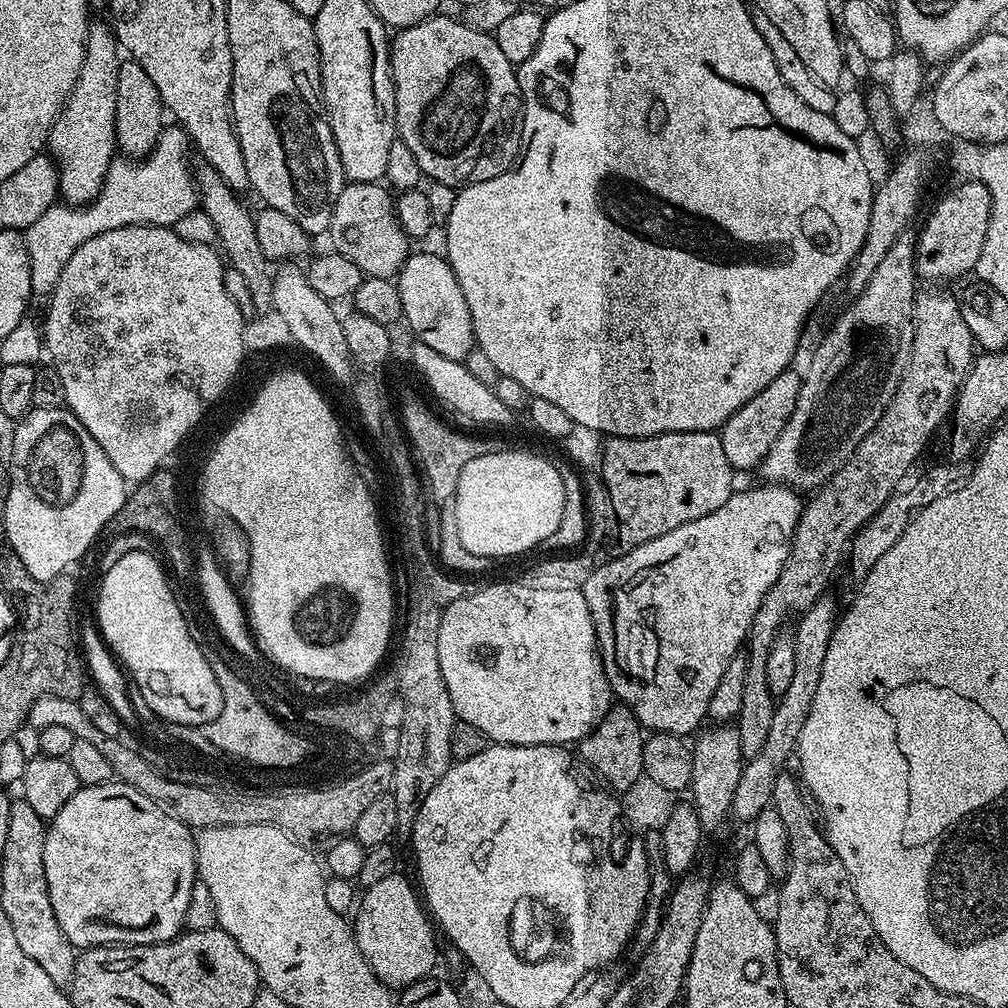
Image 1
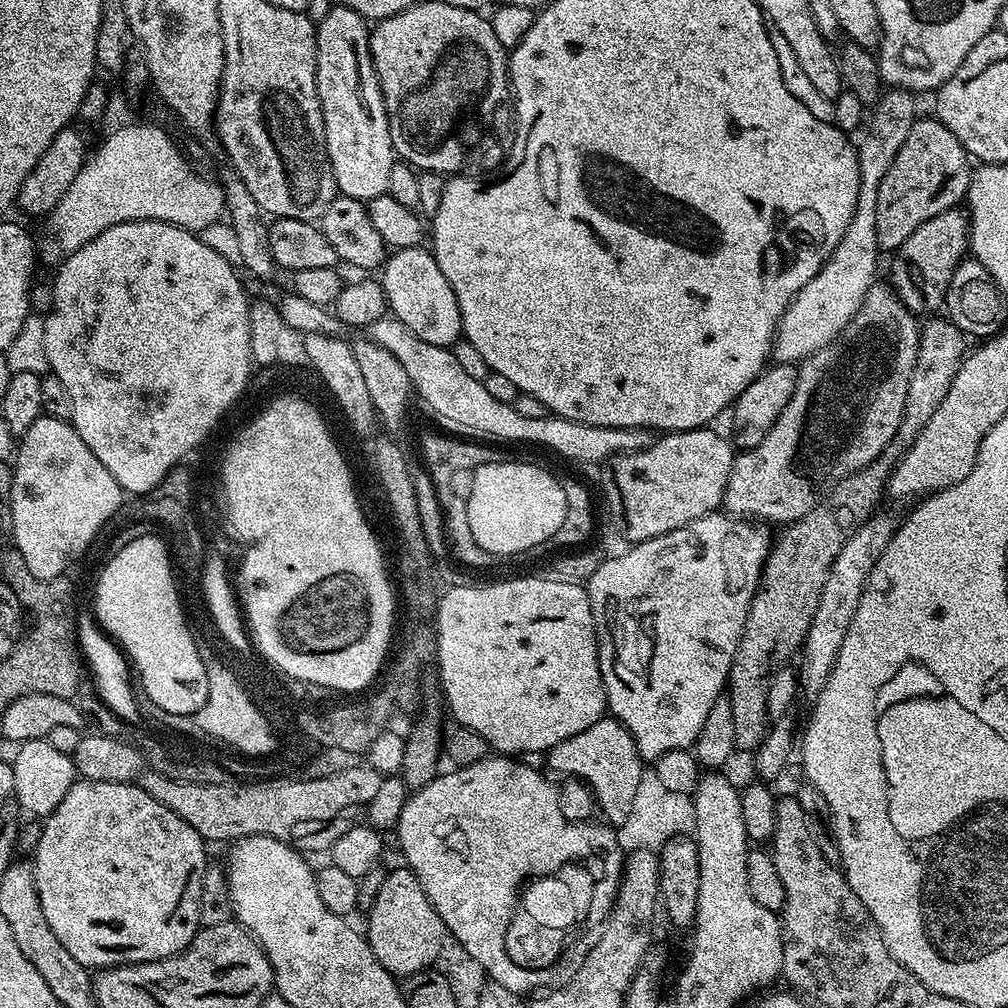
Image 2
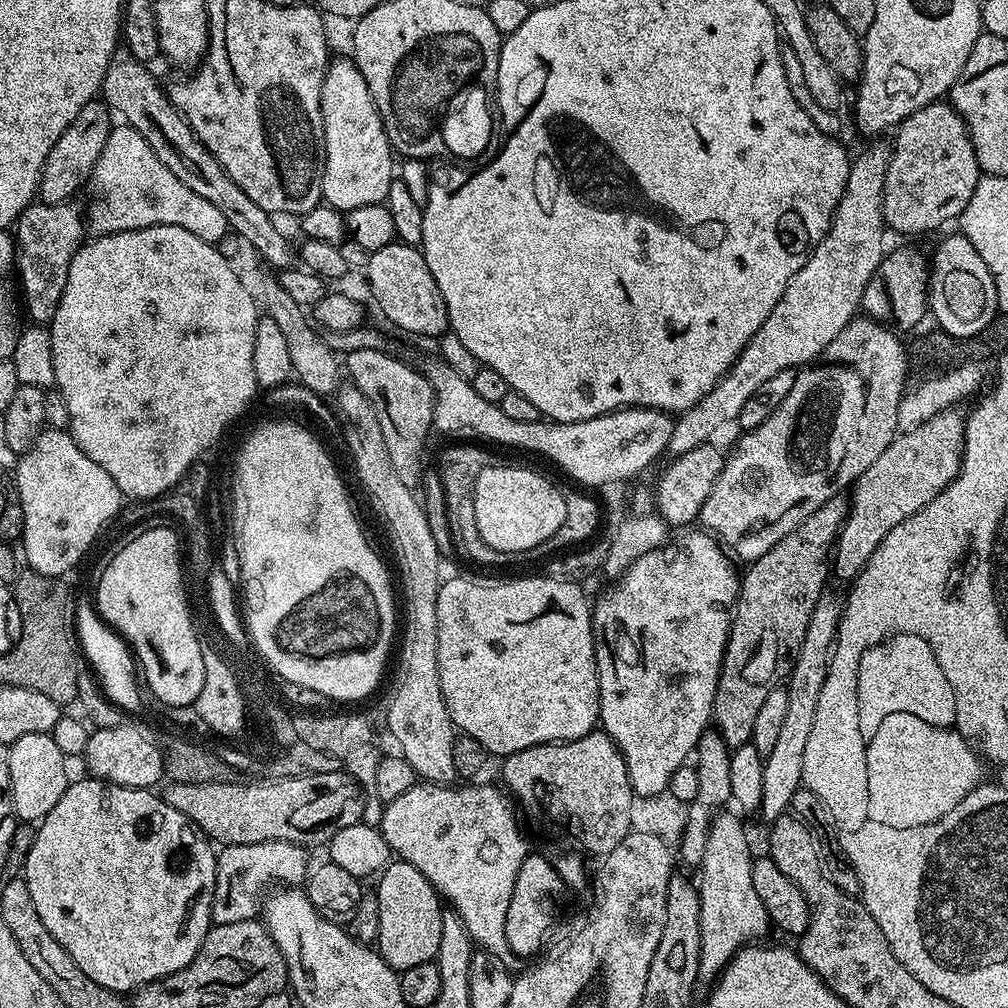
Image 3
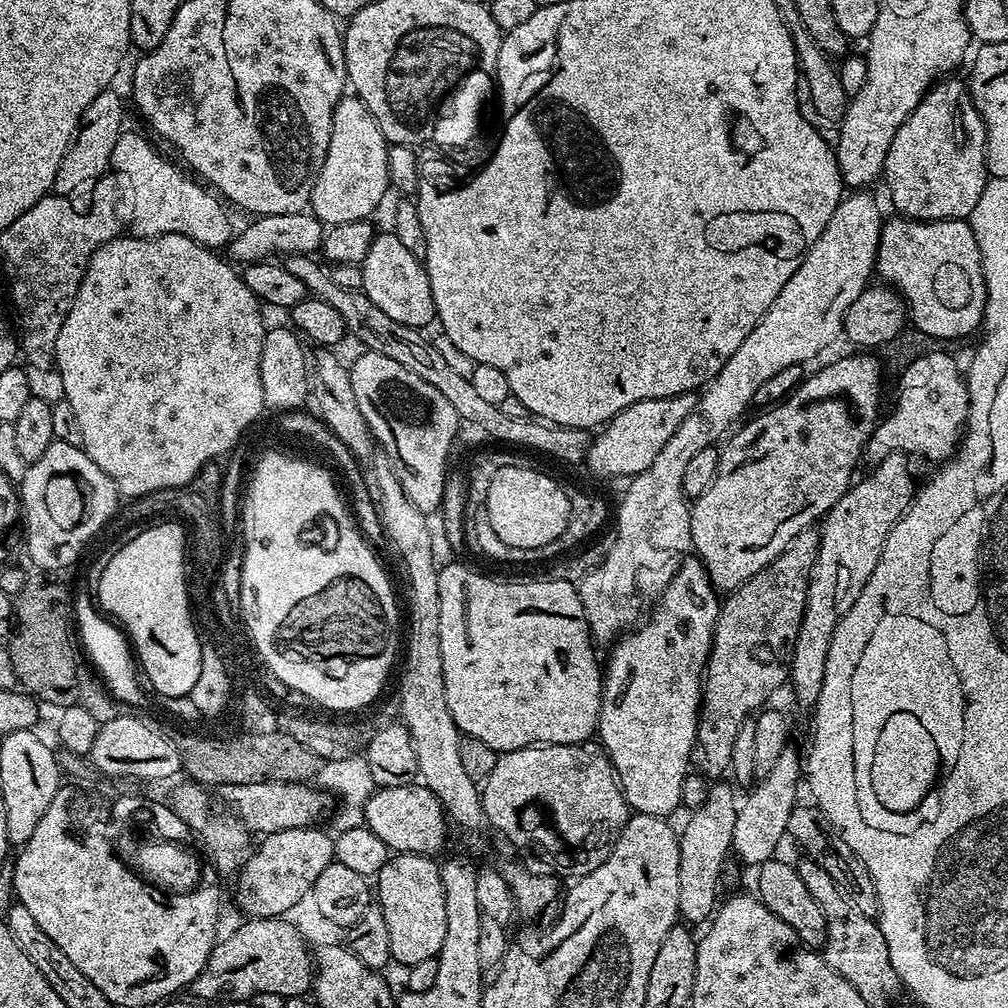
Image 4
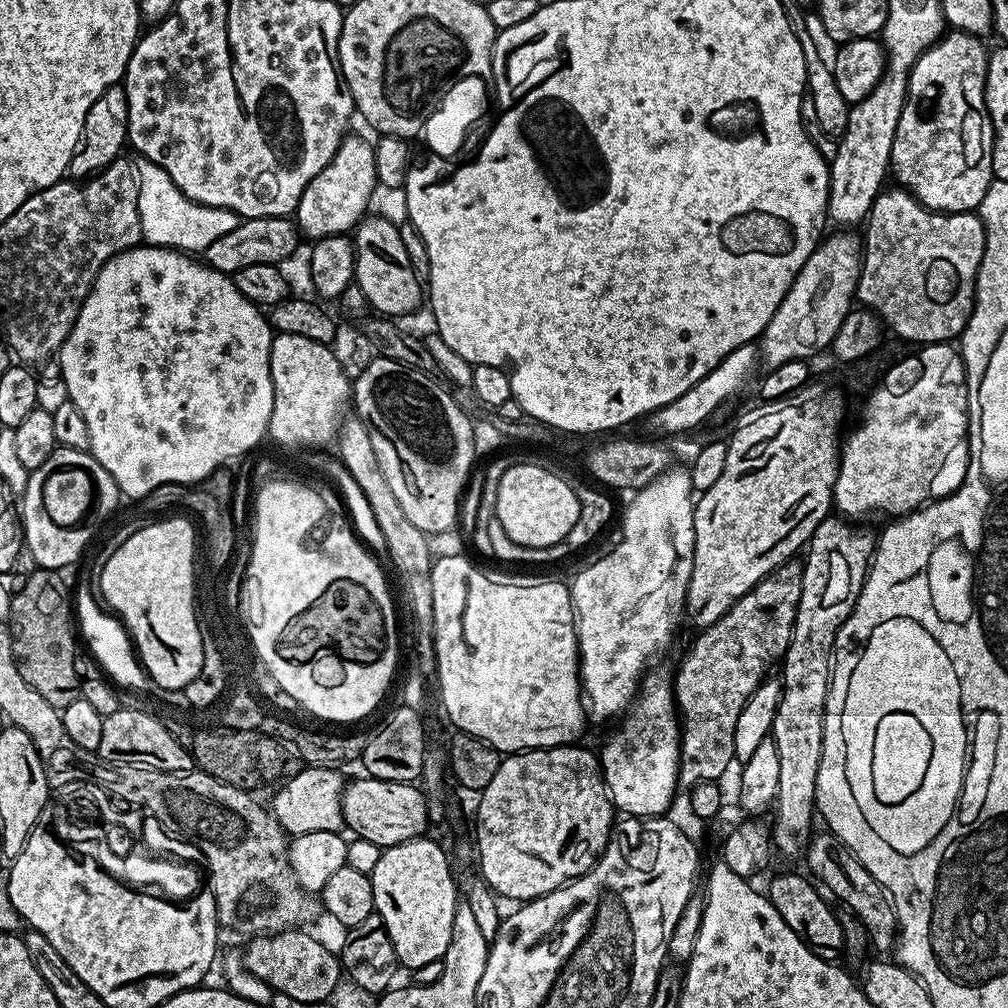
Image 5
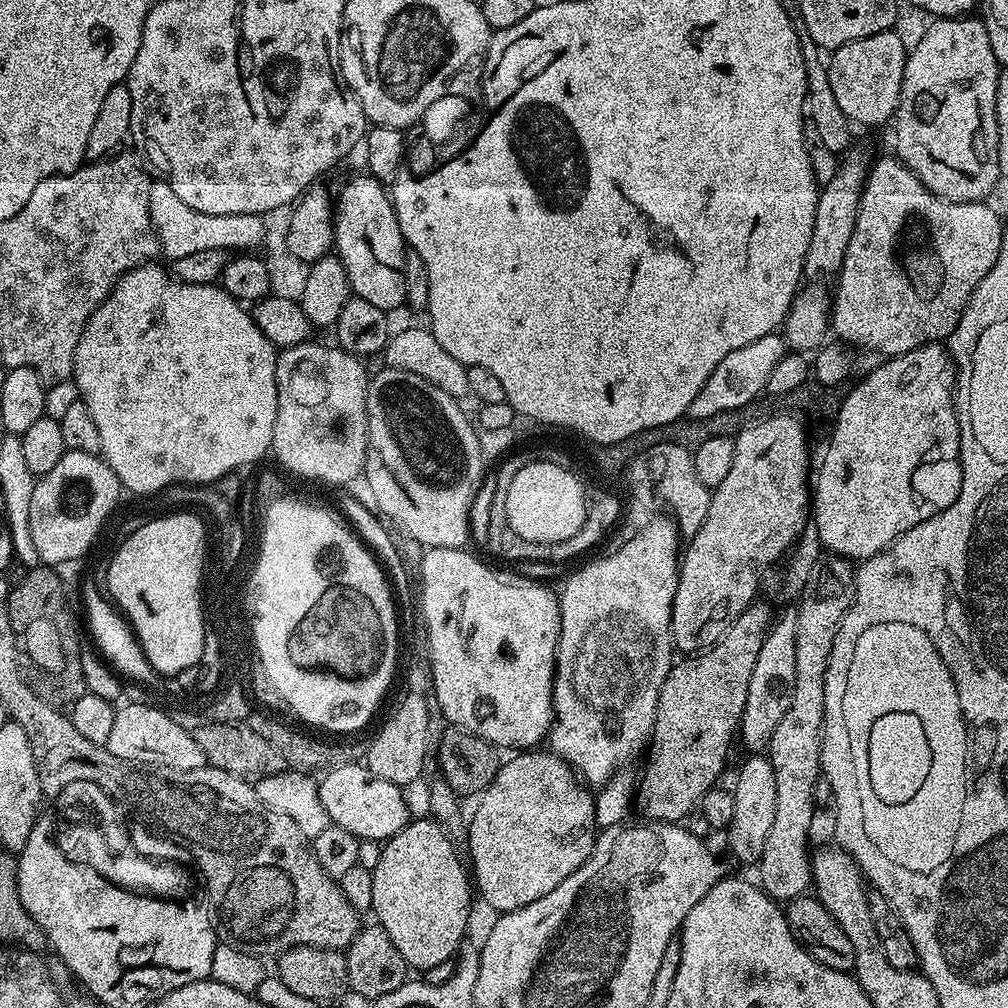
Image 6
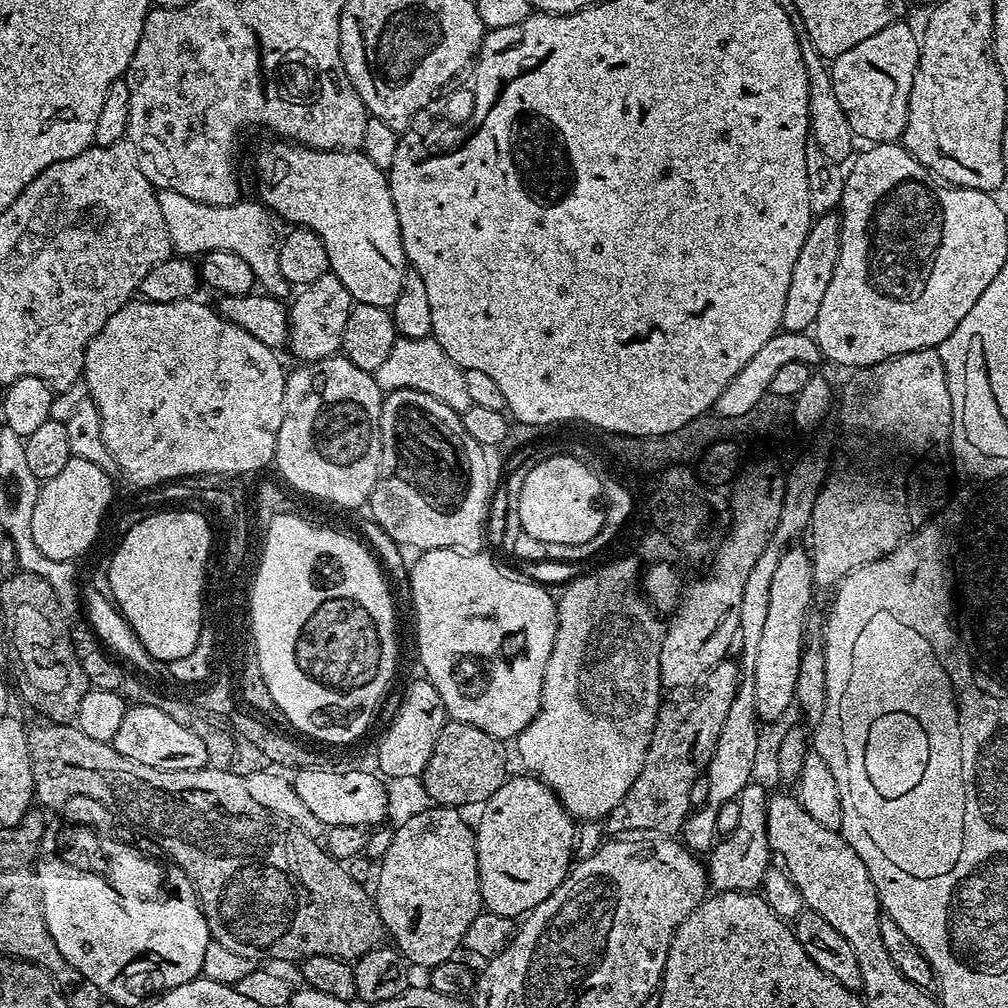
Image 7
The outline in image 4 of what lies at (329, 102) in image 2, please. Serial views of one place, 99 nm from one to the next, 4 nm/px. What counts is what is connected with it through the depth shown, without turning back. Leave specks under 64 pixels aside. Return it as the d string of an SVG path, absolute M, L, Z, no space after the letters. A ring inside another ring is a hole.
M345 94L334 106L332 114L332 129L330 130L330 146L326 150L326 162L318 174L308 199L312 215L319 218L321 224L331 226L342 222L369 219L372 211L384 200L384 195L390 192L388 183L388 149L390 145L385 140L378 122L366 110L366 106L355 95Z

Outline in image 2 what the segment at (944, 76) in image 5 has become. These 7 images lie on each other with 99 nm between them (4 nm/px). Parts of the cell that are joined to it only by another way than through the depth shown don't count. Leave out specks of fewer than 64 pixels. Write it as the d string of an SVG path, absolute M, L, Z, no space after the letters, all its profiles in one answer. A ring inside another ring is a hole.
M935 118L917 119L910 134L906 134L906 142L902 143L902 150L890 163L890 168L886 172L886 178L882 178L882 186L878 186L878 206L874 214L876 223L876 233L881 249L898 250L922 222L930 222L930 218L938 218L946 210L957 207L968 195L968 183L972 180L973 169L970 165L968 151L946 130L946 126L941 120Z

